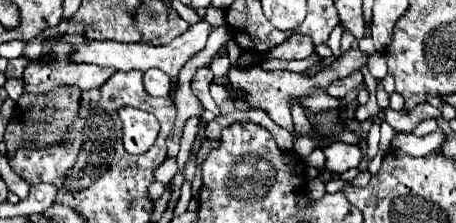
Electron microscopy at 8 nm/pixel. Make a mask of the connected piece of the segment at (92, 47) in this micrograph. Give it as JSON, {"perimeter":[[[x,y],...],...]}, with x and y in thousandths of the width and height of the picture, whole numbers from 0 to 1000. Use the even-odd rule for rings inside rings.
{"perimeter":[[[441,94],[432,112],[419,112],[401,157],[384,166],[375,193],[366,202],[327,202],[327,193],[252,193],[252,184],[208,184],[208,175],[191,175],[178,202],[160,202],[160,238],[151,247],[156,274],[164,283],[208,283],[208,291],[226,291],[226,300],[248,300],[257,318],[287,318],[287,309],[305,309],[305,318],[322,318],[331,300],[349,300],[353,318],[362,318],[375,363],[384,372],[393,309],[401,300],[401,283],[428,247],[432,229],[441,229],[454,193],[458,148],[467,139],[467,121],[454,94]]]}

